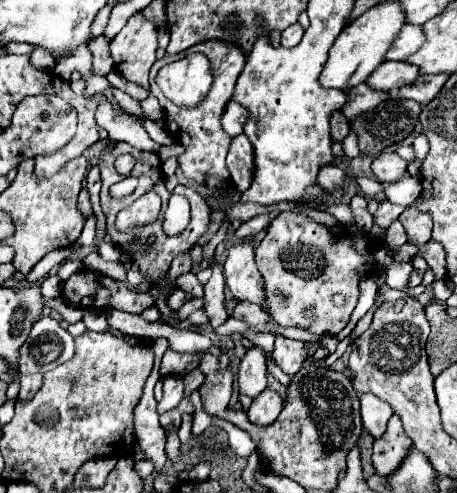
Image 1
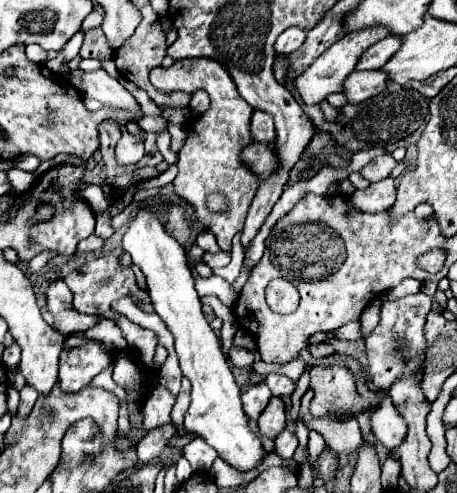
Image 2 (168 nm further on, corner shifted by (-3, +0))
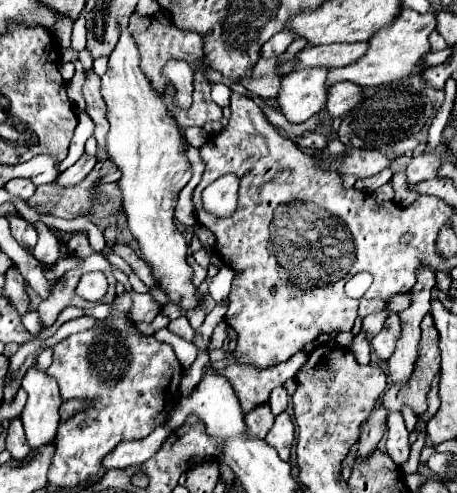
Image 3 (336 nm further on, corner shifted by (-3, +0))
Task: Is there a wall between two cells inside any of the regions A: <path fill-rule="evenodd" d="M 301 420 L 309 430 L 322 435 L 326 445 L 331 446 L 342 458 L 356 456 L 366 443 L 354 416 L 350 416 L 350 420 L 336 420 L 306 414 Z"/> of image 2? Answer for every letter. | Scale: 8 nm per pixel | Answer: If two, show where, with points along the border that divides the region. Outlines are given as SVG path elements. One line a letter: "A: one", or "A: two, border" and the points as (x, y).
A: one

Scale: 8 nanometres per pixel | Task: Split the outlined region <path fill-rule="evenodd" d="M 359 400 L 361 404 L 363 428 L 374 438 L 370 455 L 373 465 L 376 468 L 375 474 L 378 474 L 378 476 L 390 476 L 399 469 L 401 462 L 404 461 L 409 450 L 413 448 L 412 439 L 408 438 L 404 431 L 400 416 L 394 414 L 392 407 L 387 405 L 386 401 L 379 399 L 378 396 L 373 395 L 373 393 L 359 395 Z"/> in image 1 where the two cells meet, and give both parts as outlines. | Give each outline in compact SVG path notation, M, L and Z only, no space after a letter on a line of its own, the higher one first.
M373 393L359 395L361 404L361 420L372 438L379 439L386 432L387 423L392 418L394 411L386 401L379 399Z
M393 414L388 420L383 437L375 439L370 451L373 465L378 476L390 476L399 469L409 450L413 448L412 439L408 438L401 424L400 416Z

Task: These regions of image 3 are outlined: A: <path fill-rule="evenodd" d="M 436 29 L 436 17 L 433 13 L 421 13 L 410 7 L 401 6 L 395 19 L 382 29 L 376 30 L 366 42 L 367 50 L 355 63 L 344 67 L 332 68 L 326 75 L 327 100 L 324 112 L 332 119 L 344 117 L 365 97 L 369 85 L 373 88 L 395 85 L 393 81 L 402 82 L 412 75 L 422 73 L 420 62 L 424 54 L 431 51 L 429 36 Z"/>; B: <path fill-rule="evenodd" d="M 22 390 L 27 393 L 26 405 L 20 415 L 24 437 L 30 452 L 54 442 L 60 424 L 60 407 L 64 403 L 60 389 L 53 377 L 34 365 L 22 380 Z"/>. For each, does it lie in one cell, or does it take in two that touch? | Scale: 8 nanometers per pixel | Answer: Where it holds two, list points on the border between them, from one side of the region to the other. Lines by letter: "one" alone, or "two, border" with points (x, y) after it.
A: two, border (327, 88), (338, 81), (348, 81), (357, 84), (363, 90)
B: one

